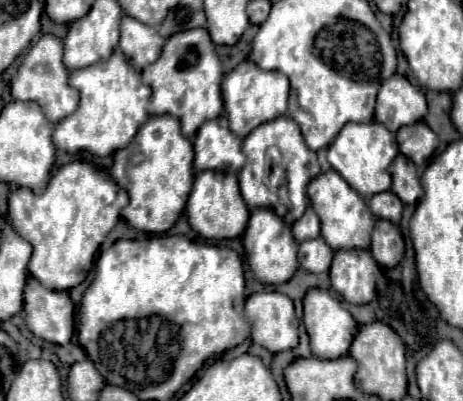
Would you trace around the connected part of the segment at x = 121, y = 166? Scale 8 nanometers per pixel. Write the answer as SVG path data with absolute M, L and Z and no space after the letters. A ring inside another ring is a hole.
M172 115L150 117L142 125L142 129L134 137L134 141L128 147L124 147L122 151L116 151L114 165L110 169L112 181L116 181L130 197L130 203L122 209L122 217L126 219L126 223L144 233L166 233L176 223L176 219L182 215L182 211L186 207L186 199L188 199L190 187L194 183L192 161L194 161L194 147L182 135L178 119L174 119Z

